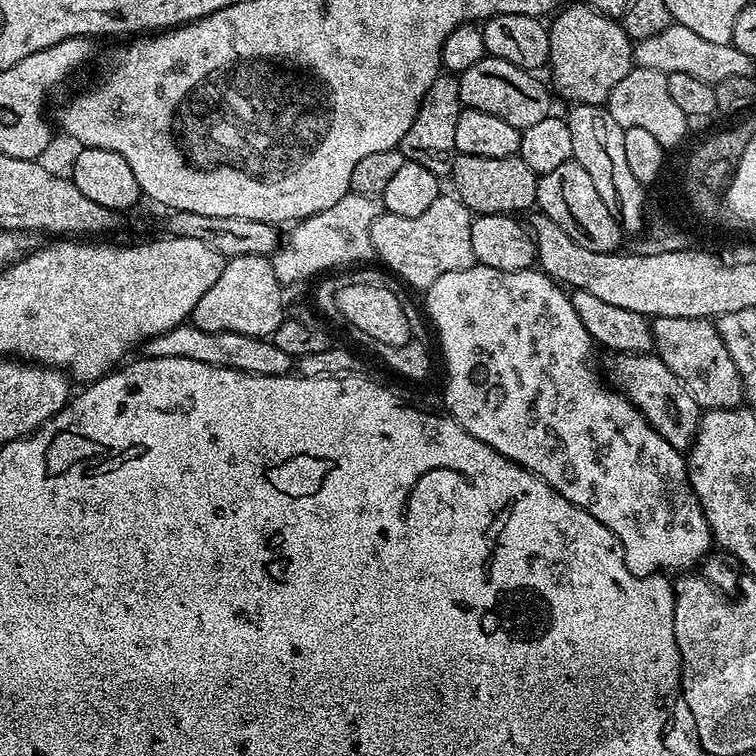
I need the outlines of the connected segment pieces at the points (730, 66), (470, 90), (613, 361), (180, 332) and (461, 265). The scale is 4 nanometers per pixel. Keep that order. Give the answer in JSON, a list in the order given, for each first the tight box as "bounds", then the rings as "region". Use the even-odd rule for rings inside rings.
[{"bounds":[634,23,753,85],"region":[[[672,23],[662,34],[654,34],[654,38],[639,41],[634,48],[634,60],[641,68],[658,70],[659,72],[681,72],[694,74],[694,78],[702,78],[702,82],[716,85],[722,78],[742,78],[752,76],[753,57],[742,54],[733,44],[710,42],[694,34],[694,30],[686,30],[686,26]]]},{"bounds":[459,55,553,128],"region":[[[485,55],[483,60],[474,62],[470,70],[459,73],[461,105],[494,114],[510,122],[510,126],[515,128],[529,128],[534,126],[534,122],[542,122],[542,118],[546,118],[553,111],[553,93],[549,85],[545,81],[544,85],[538,77],[539,75],[522,70],[510,62]]]},{"bounds":[604,352,702,453],"region":[[[618,352],[608,356],[604,368],[611,387],[627,398],[643,416],[678,451],[687,453],[700,425],[702,409],[686,390],[686,386],[655,354],[643,352]]]},{"bounds":[143,322,293,376],"region":[[[191,322],[179,324],[166,334],[158,334],[143,344],[145,357],[154,358],[191,358],[194,362],[206,362],[206,366],[218,366],[245,372],[251,376],[286,376],[293,371],[293,357],[287,356],[271,338],[247,336],[233,332],[211,332],[198,330]]]},{"bounds":[370,194,476,290],"region":[[[441,194],[418,218],[402,218],[393,212],[384,214],[373,222],[370,238],[378,260],[392,272],[397,272],[412,288],[426,290],[442,274],[466,270],[476,263],[474,245],[470,242],[473,213],[455,195]]]}]

